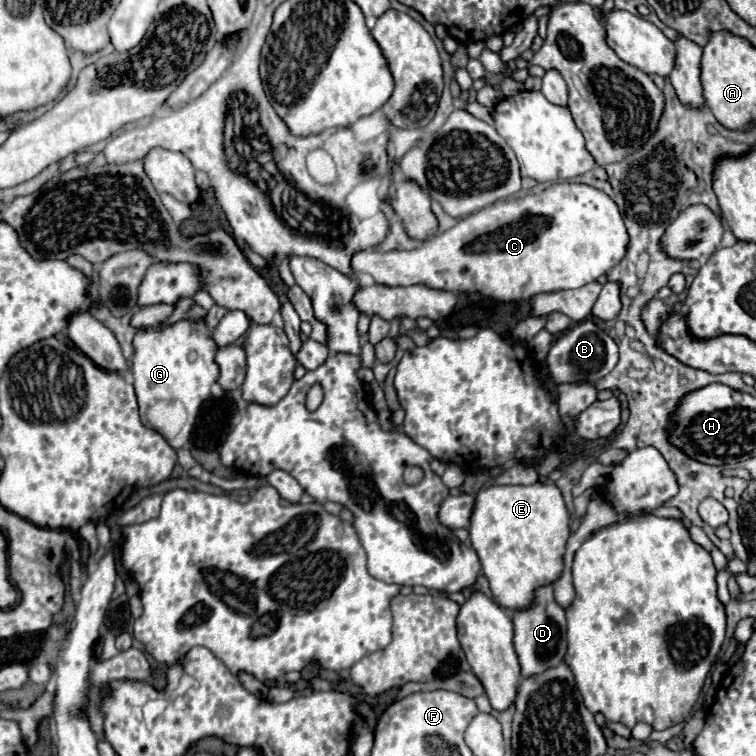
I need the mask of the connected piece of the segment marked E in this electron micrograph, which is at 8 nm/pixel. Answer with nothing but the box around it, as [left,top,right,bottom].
[468,484,570,610]

